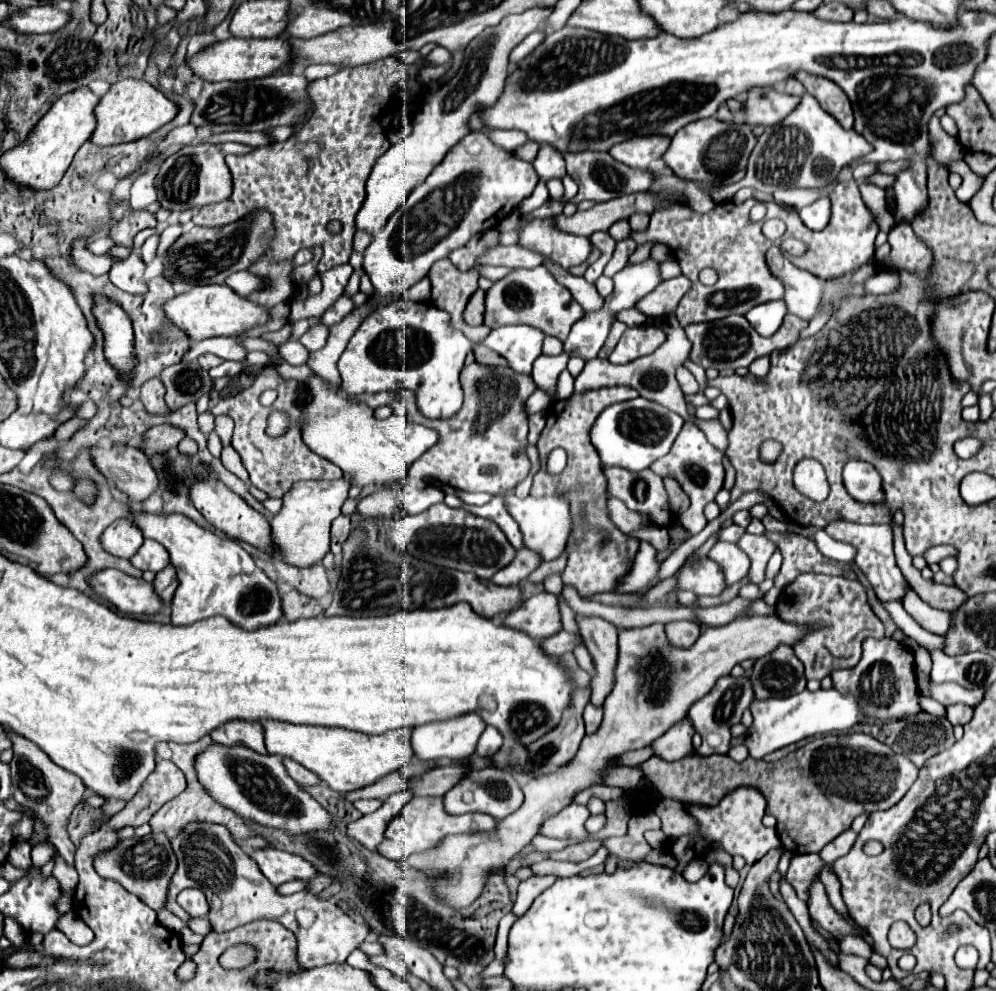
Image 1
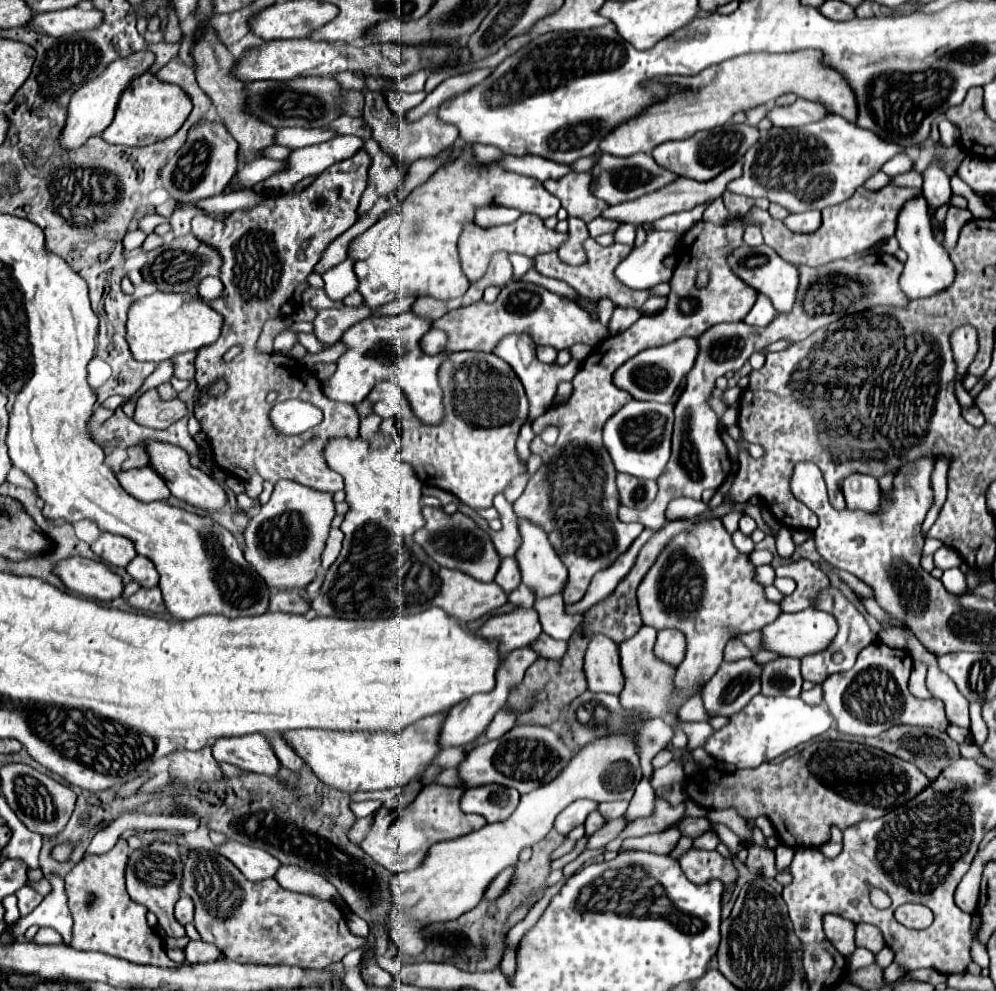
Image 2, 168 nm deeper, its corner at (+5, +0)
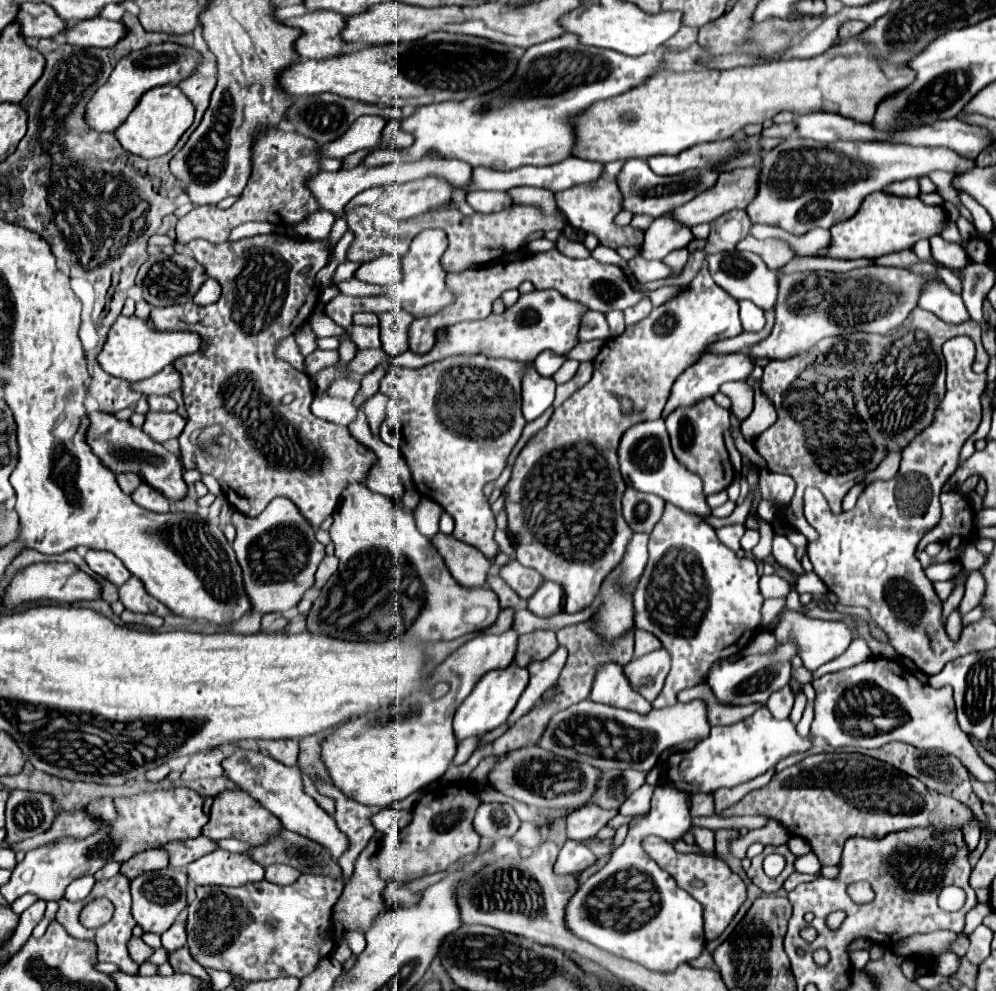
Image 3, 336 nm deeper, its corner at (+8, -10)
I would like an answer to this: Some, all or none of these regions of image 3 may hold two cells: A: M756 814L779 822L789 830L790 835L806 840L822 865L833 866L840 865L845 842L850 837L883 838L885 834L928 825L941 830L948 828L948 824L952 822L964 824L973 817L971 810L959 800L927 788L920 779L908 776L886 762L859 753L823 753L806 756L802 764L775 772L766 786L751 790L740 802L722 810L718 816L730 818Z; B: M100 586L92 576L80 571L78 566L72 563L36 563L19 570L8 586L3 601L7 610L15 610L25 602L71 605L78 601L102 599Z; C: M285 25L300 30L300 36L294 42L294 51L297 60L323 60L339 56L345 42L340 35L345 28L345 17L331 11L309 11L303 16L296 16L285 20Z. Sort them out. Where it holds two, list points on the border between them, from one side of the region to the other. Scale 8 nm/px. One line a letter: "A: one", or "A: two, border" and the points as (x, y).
A: one
B: one
C: one

